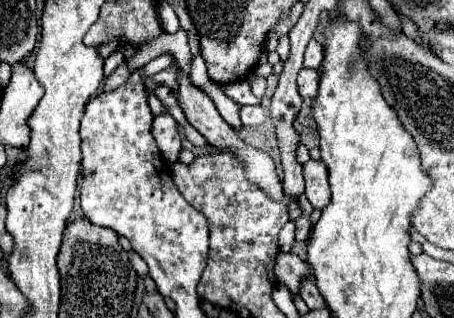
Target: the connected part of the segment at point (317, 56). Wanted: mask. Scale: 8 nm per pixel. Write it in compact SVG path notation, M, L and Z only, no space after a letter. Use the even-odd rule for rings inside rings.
M311 40L307 44L307 50L305 50L305 66L307 68L319 68L321 60L323 60L323 48L317 40Z

